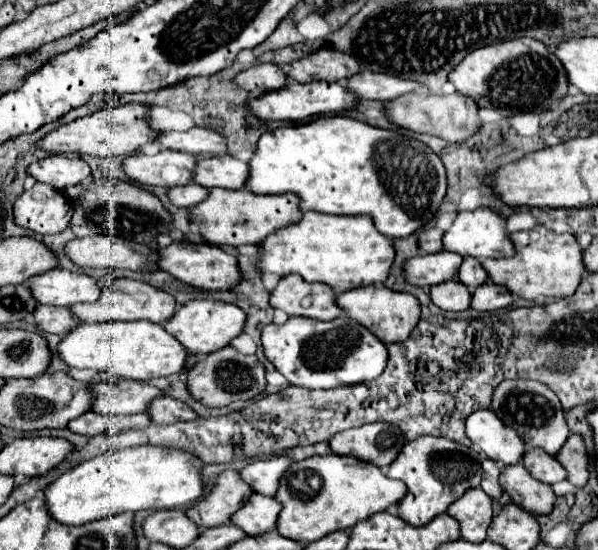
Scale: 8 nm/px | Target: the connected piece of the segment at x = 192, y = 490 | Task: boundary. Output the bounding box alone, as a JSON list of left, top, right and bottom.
[45,447,203,525]

